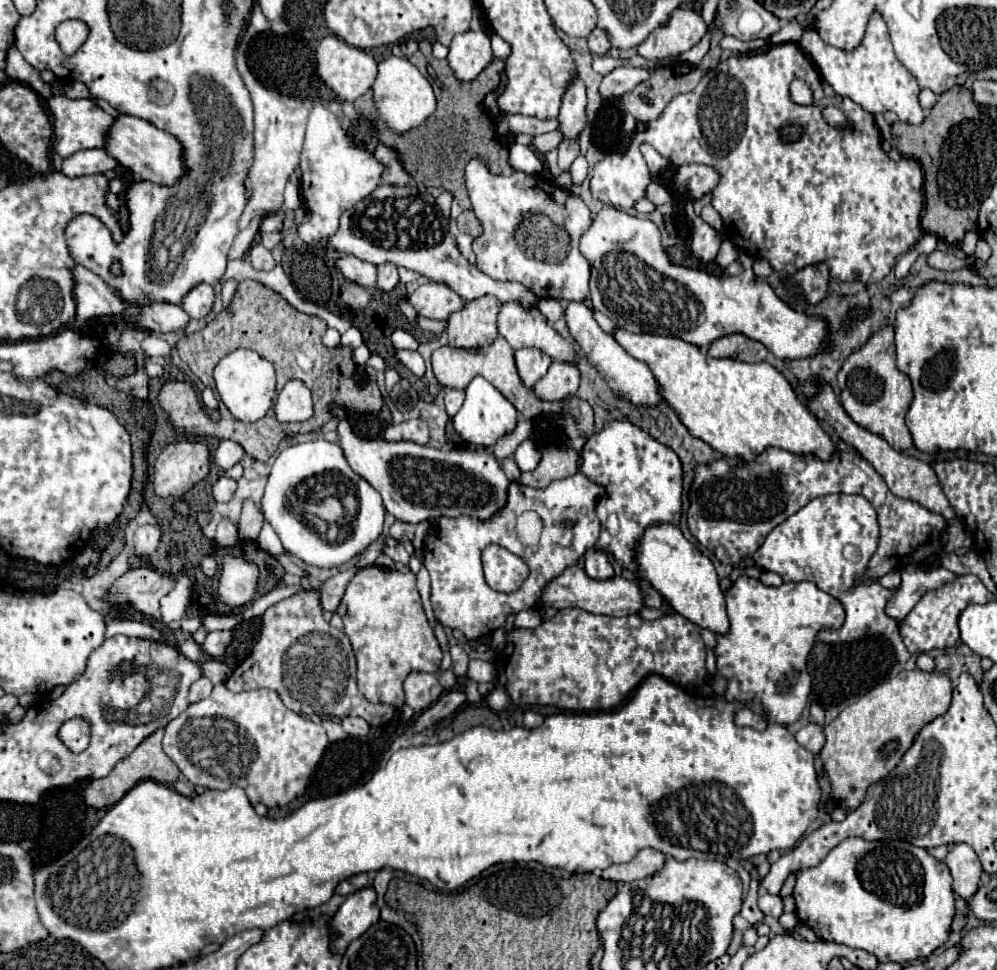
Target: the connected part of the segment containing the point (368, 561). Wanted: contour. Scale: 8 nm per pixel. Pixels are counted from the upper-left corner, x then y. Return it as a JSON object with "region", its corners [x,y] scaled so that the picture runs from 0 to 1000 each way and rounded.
{"region":[[[377,558],[377,559],[373,560],[362,571],[360,578],[358,578],[358,580],[356,580],[356,582],[358,582],[358,585],[360,585],[360,587],[364,587],[364,585],[367,585],[370,582],[375,582],[376,576],[378,576],[378,574],[380,574],[380,572],[382,572],[382,570],[384,570],[384,566],[386,566],[386,563],[384,562],[384,560],[382,560],[382,558]]]}

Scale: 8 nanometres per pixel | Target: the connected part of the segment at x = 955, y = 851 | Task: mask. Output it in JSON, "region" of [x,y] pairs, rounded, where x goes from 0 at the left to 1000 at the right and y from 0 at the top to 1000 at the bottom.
{"region":[[[956,871],[950,886],[948,886],[954,902],[956,902],[956,919],[972,929],[978,923],[978,916],[982,916],[982,906],[984,906],[984,888],[980,879],[968,871]]]}

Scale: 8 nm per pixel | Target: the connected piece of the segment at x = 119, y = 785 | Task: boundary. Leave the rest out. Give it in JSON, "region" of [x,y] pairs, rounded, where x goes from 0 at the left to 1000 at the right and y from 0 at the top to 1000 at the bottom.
{"region":[[[155,754],[153,758],[149,758],[129,780],[125,780],[113,795],[111,799],[107,799],[105,803],[97,803],[97,805],[91,805],[85,813],[85,826],[87,830],[95,832],[95,834],[103,834],[103,832],[111,832],[115,830],[129,813],[133,813],[139,805],[145,805],[145,803],[153,803],[157,807],[163,807],[163,809],[172,809],[174,805],[180,803],[180,793],[178,789],[163,776],[163,770],[161,770],[161,762],[163,762],[163,754]]]}

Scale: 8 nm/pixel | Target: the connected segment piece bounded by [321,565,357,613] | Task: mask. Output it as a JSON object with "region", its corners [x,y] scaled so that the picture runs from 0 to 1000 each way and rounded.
{"region":[[[352,582],[350,587],[342,589],[340,593],[332,595],[330,599],[324,601],[324,605],[322,605],[322,624],[324,624],[326,630],[332,630],[332,632],[338,630],[340,620],[342,620],[342,615],[344,615],[344,611],[346,611],[346,603],[350,601],[350,597],[352,597],[356,591],[358,591],[358,587]]]}

